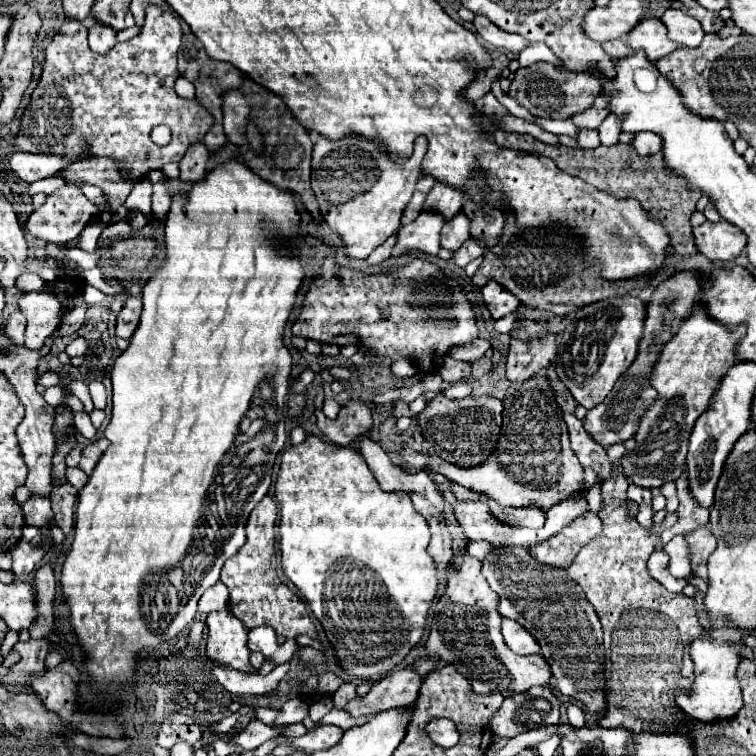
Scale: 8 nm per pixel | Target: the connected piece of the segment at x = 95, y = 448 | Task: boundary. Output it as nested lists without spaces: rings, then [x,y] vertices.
[[[99,438],[99,440],[89,442],[89,444],[83,448],[79,468],[81,468],[87,476],[93,472],[93,468],[97,466],[97,462],[99,462],[101,454],[107,450],[107,446],[109,446],[109,440],[107,440],[107,438]]]

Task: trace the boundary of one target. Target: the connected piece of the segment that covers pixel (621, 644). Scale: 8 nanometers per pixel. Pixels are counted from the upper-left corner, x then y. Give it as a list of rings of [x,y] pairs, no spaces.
[[[615,464],[611,478],[601,488],[603,508],[597,516],[603,522],[603,530],[579,550],[567,568],[567,576],[583,588],[605,630],[607,714],[601,726],[623,726],[633,732],[665,732],[675,726],[675,720],[681,720],[673,692],[687,690],[693,682],[693,676],[685,678],[681,674],[683,654],[689,650],[691,640],[705,630],[699,626],[693,598],[673,594],[649,576],[647,560],[659,538],[651,536],[629,514],[627,486],[629,480],[621,474],[619,464]]]

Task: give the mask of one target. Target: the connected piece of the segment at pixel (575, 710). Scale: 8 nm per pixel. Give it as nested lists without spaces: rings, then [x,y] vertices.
[[[569,704],[569,708],[567,708],[567,722],[569,722],[573,728],[583,728],[583,726],[587,726],[587,724],[585,724],[585,712],[583,712],[579,706]]]

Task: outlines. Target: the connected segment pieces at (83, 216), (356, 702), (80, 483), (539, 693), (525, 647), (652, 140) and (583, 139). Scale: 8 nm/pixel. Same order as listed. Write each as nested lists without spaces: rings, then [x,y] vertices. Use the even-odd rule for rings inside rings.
[[[63,186],[59,190],[55,190],[53,194],[47,196],[45,204],[41,208],[37,208],[37,212],[31,216],[31,220],[25,224],[25,230],[37,238],[43,238],[47,242],[53,244],[67,244],[71,240],[75,240],[81,230],[97,216],[101,216],[105,210],[109,210],[107,206],[97,206],[91,200],[85,198],[85,194],[81,192],[81,188],[77,186]]]
[[[411,668],[393,670],[389,676],[373,684],[373,688],[363,698],[353,698],[345,704],[345,712],[351,718],[373,716],[389,708],[411,706],[417,700],[423,680]]]
[[[67,468],[67,482],[73,484],[77,490],[81,490],[87,484],[87,476],[79,468]]]
[[[535,686],[529,692],[505,698],[503,706],[491,716],[491,722],[487,726],[493,736],[513,738],[537,726],[559,724],[559,714],[561,702],[553,694],[553,688]]]
[[[503,620],[501,626],[501,634],[505,644],[517,652],[517,654],[539,654],[539,644],[535,642],[535,638],[531,638],[531,634],[527,634],[527,630],[523,630],[523,626],[515,620]]]
[[[639,132],[639,134],[635,134],[635,140],[631,146],[637,150],[639,156],[647,156],[647,154],[659,152],[661,144],[663,144],[663,140],[659,140],[659,136],[655,132]]]
[[[579,130],[577,142],[583,148],[597,148],[599,146],[599,134],[597,134],[597,130]]]

